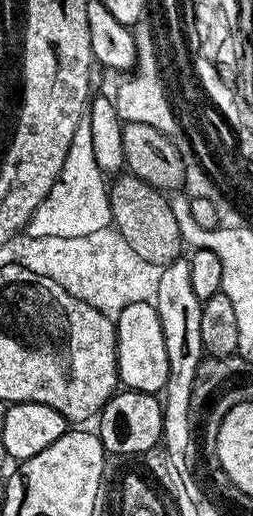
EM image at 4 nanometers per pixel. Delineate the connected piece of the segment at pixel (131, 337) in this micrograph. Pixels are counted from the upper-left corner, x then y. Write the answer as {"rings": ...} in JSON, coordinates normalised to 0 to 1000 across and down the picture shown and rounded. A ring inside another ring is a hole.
{"rings":[[[534,587],[498,591],[451,618],[458,630],[458,713],[474,725],[474,742],[514,758],[573,758],[597,766],[644,760],[672,700],[656,700],[656,661],[640,653],[640,622],[625,622],[625,607],[601,587]]]}

